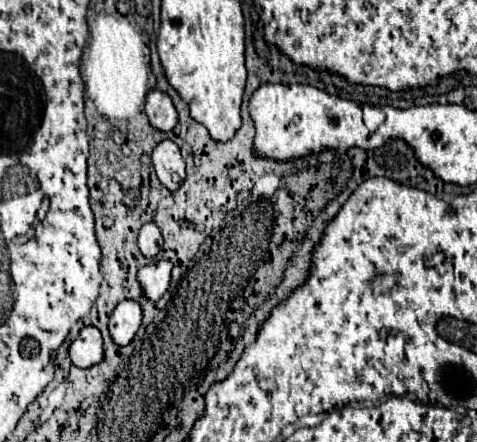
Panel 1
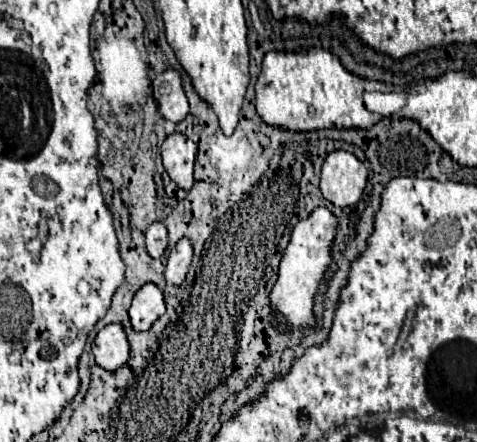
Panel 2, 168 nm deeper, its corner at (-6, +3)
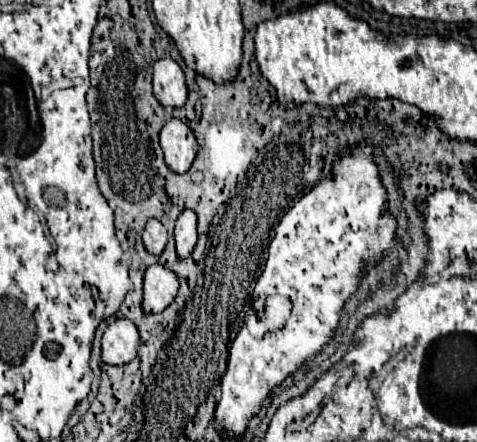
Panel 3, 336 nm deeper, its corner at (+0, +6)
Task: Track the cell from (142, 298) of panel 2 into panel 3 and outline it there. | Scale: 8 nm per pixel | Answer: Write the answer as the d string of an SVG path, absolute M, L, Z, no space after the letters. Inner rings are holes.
M152 264L144 276L144 302L142 308L148 314L166 310L178 292L178 276L162 264Z

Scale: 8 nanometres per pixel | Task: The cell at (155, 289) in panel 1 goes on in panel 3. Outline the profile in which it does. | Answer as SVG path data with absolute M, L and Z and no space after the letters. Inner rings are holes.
M182 210L176 220L176 252L180 258L188 258L190 252L196 246L196 212L194 210Z

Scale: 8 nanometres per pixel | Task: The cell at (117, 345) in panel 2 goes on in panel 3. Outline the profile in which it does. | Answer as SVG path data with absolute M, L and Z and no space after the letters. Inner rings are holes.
M114 320L102 336L102 360L106 364L128 364L136 358L140 334L132 320Z

